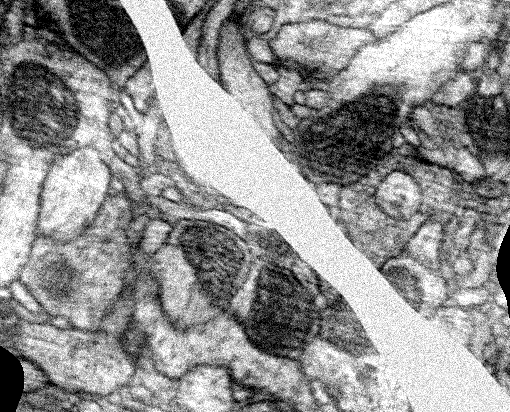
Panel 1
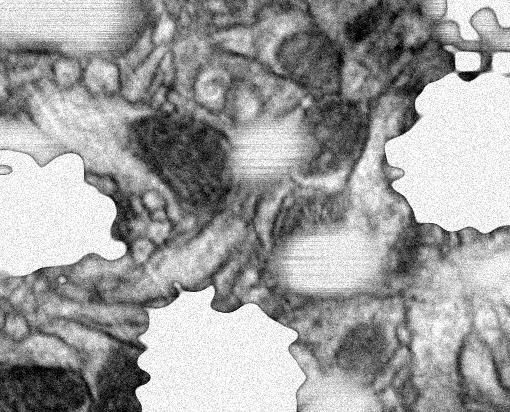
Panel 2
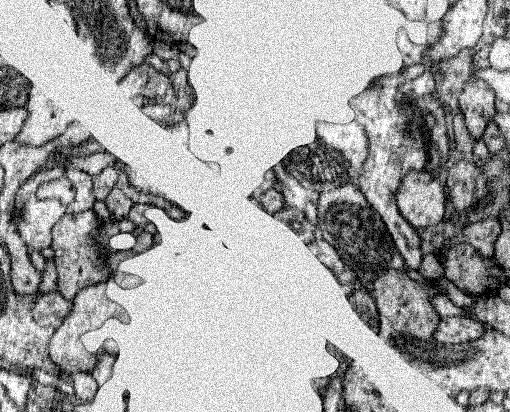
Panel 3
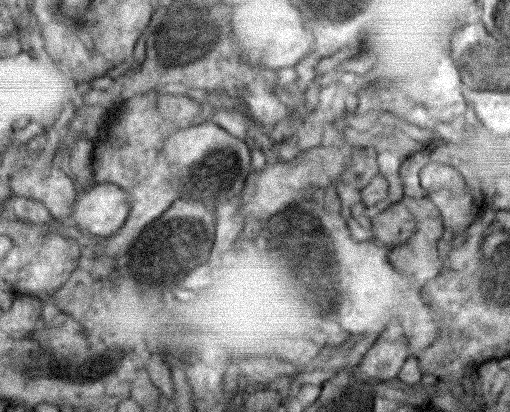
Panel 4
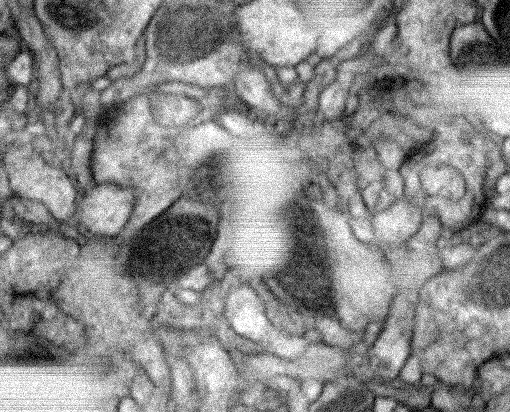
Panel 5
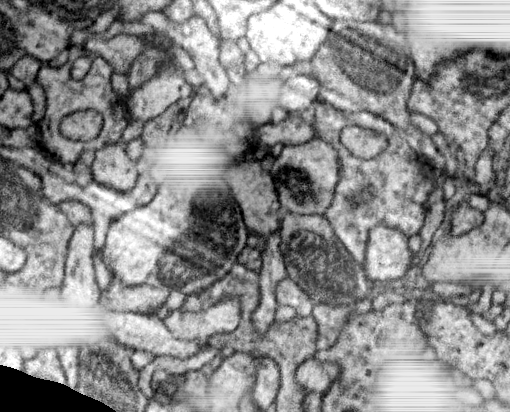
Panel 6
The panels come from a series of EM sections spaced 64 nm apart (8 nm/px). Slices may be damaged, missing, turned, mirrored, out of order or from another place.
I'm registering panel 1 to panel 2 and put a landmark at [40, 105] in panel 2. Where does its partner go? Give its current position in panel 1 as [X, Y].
[447, 19]

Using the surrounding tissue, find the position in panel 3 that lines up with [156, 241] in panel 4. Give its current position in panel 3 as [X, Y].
[370, 225]

